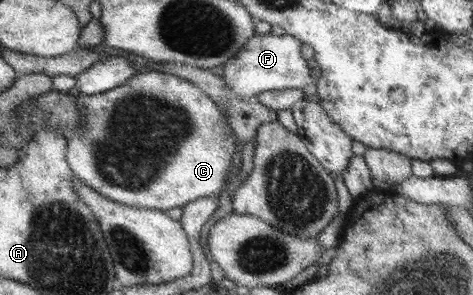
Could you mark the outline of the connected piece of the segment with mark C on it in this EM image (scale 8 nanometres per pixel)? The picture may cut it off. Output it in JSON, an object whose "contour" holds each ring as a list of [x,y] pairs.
{"contour":[[[160,71],[137,72],[130,80],[127,80],[126,84],[112,90],[95,95],[79,94],[77,103],[81,106],[81,126],[77,128],[77,132],[69,137],[66,156],[73,174],[92,190],[108,197],[111,201],[114,200],[132,208],[152,208],[160,211],[171,208],[182,209],[186,203],[193,203],[194,200],[220,193],[222,186],[224,186],[226,172],[233,162],[233,156],[236,152],[234,143],[237,138],[231,127],[226,123],[226,117],[222,115],[218,105],[195,84],[181,79],[179,76],[161,73]]]}

